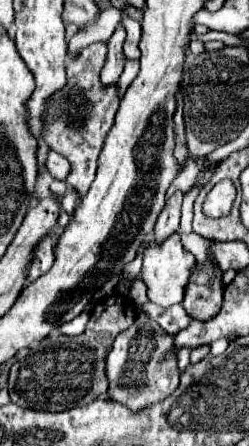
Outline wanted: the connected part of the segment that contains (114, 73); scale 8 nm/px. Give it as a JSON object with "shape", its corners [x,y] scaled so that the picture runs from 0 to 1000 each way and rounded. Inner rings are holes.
{"shape":[[[494,52],[470,56],[462,74],[446,78],[430,105],[438,105],[438,123],[430,123],[430,141],[406,159],[406,182],[422,191],[446,191],[446,186],[470,186],[486,159],[494,159],[494,146],[502,146],[502,123],[494,123],[494,92],[502,92],[502,61]]]}

